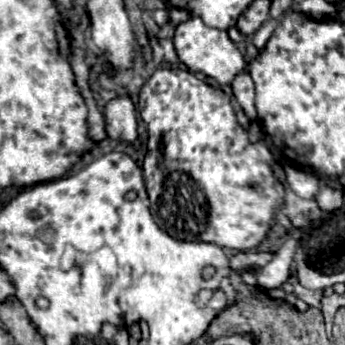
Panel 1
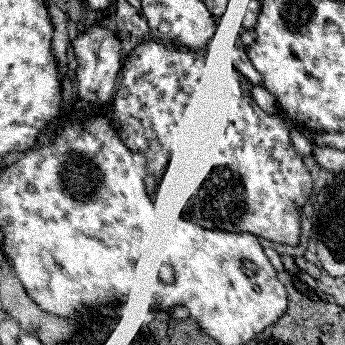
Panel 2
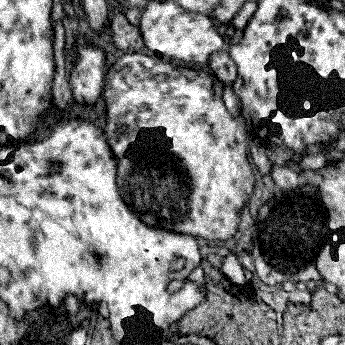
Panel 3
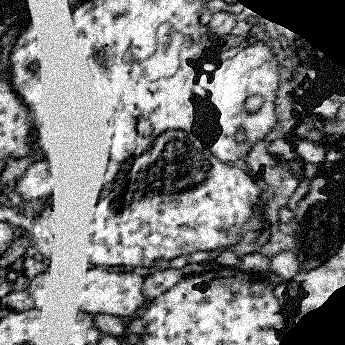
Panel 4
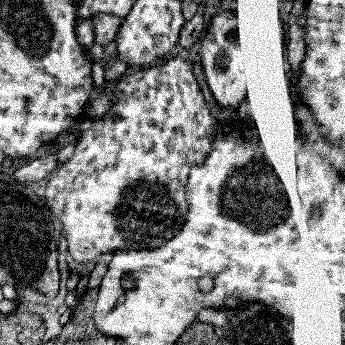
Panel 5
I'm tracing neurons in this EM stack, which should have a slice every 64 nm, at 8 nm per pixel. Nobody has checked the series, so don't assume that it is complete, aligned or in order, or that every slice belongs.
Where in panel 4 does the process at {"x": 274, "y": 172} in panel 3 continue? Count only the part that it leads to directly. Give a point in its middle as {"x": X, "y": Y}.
{"x": 286, "y": 264}

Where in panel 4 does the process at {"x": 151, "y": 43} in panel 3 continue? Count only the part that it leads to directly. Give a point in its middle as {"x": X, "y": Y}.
{"x": 97, "y": 291}

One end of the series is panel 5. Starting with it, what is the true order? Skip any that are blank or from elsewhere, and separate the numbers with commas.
5, 2, 3, 1, 4

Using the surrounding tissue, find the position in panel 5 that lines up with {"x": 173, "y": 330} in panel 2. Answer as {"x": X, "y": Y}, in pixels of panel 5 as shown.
{"x": 212, "y": 333}

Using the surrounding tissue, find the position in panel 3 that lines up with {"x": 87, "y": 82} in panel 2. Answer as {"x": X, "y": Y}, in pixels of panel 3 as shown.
{"x": 75, "y": 74}

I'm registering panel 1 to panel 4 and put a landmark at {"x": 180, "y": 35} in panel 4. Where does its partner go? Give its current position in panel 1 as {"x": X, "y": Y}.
{"x": 98, "y": 301}

